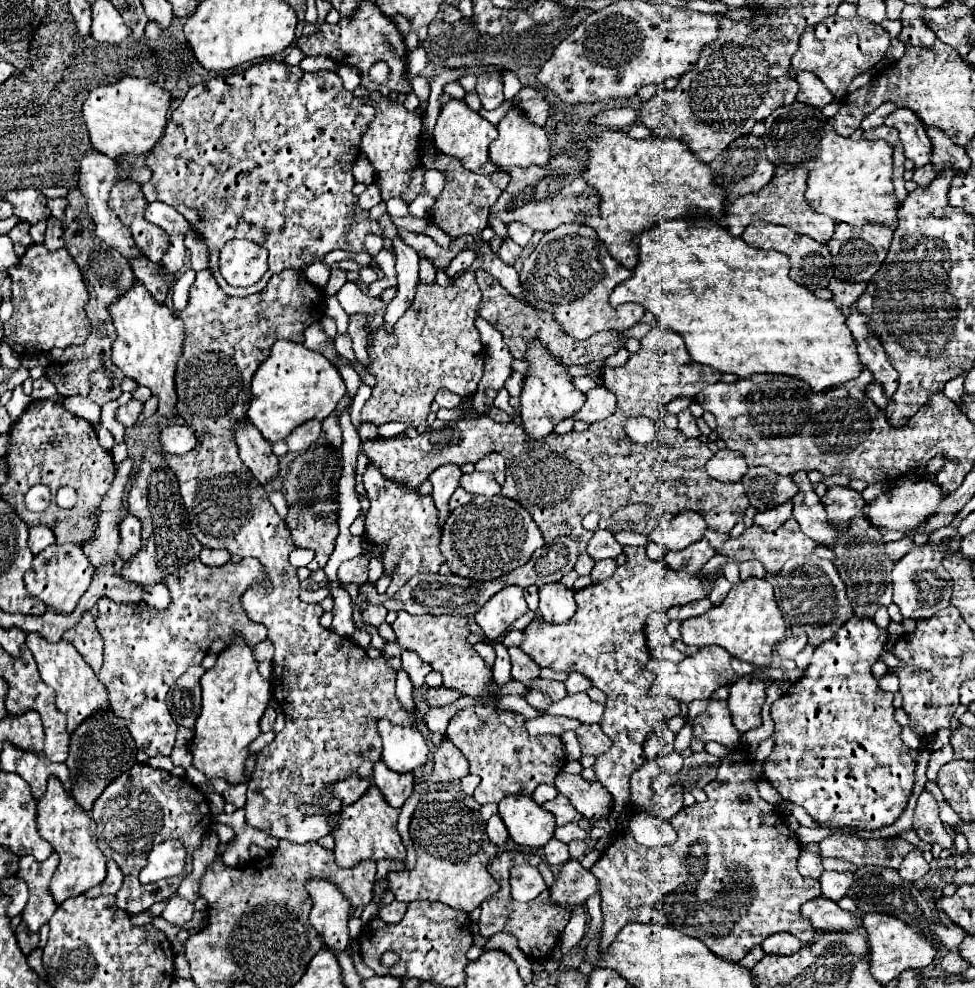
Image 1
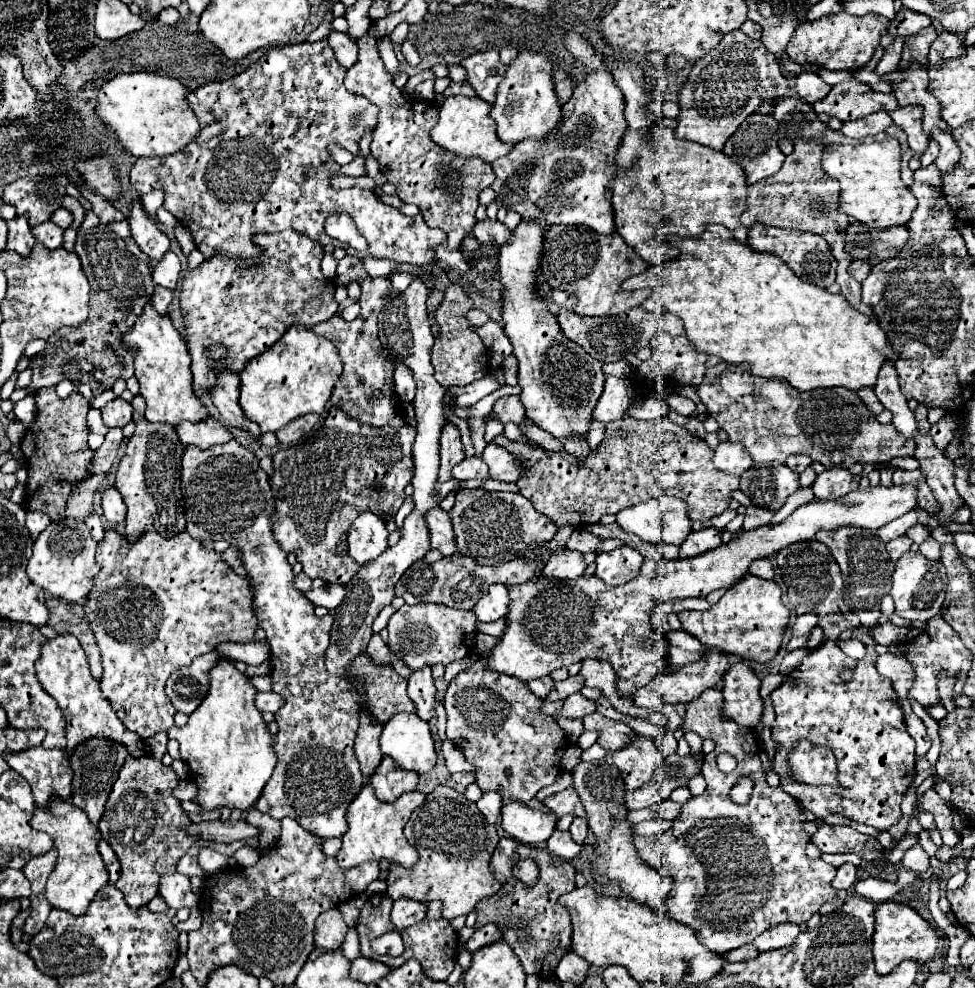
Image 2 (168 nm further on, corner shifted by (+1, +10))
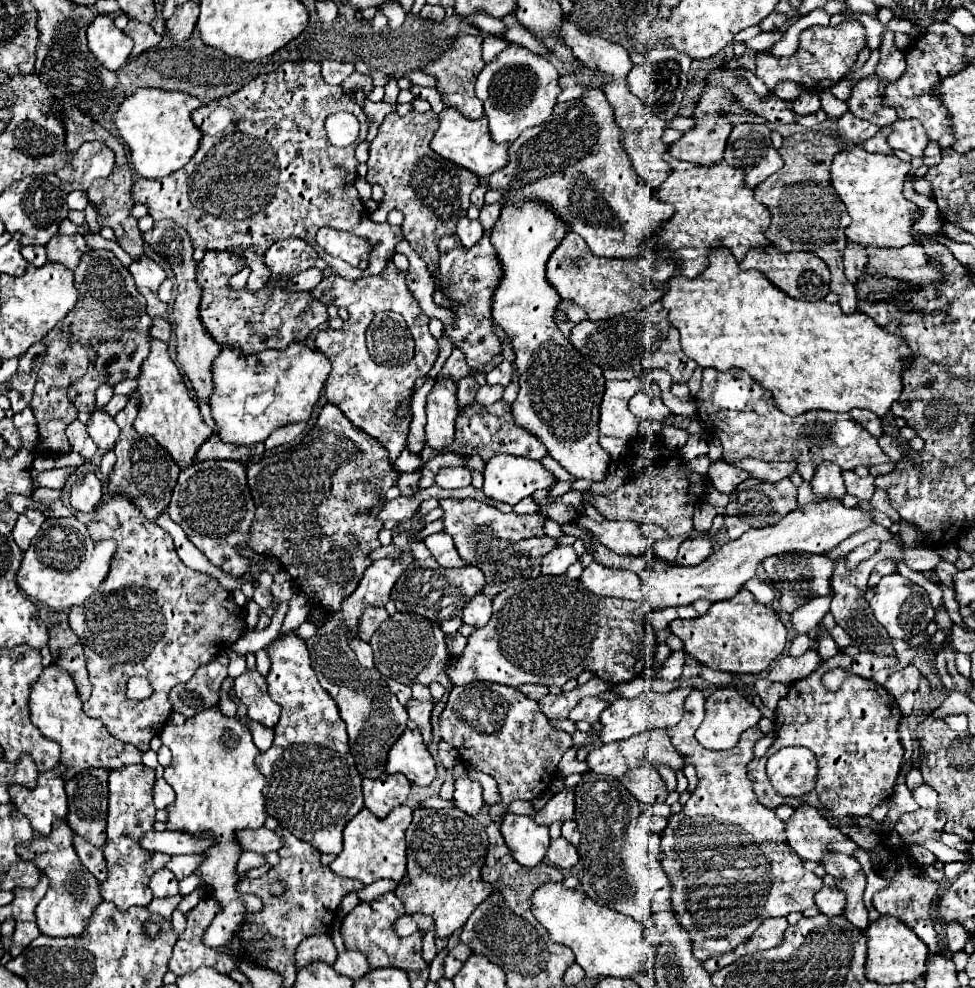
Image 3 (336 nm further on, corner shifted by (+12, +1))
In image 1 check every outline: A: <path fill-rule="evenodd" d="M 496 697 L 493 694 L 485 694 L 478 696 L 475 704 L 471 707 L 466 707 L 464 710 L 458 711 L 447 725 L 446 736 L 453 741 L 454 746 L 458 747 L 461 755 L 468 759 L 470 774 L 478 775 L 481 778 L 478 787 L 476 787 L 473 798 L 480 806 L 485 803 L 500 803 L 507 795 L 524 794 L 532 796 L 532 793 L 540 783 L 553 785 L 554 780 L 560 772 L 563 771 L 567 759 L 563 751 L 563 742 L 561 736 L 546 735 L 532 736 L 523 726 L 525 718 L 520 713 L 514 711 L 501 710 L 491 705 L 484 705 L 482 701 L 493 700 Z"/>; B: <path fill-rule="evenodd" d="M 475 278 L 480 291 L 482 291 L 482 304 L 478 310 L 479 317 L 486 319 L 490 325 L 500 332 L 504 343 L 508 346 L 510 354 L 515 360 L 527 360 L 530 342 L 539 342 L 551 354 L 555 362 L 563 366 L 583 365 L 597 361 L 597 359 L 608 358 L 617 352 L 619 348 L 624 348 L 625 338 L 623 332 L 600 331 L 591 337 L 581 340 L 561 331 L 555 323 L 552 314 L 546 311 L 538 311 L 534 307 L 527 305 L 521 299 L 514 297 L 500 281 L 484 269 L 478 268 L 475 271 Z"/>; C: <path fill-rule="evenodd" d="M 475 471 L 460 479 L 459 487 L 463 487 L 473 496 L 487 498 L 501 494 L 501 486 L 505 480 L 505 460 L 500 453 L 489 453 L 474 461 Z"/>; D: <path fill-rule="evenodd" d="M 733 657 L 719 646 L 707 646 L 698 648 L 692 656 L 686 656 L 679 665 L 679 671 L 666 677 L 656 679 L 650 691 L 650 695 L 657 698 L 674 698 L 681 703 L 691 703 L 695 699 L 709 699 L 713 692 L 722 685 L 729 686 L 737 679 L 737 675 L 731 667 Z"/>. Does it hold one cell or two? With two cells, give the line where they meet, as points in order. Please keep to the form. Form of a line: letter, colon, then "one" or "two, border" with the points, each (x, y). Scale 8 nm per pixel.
A: one
B: one
C: two, border (475, 470), (488, 471), (500, 486)
D: one

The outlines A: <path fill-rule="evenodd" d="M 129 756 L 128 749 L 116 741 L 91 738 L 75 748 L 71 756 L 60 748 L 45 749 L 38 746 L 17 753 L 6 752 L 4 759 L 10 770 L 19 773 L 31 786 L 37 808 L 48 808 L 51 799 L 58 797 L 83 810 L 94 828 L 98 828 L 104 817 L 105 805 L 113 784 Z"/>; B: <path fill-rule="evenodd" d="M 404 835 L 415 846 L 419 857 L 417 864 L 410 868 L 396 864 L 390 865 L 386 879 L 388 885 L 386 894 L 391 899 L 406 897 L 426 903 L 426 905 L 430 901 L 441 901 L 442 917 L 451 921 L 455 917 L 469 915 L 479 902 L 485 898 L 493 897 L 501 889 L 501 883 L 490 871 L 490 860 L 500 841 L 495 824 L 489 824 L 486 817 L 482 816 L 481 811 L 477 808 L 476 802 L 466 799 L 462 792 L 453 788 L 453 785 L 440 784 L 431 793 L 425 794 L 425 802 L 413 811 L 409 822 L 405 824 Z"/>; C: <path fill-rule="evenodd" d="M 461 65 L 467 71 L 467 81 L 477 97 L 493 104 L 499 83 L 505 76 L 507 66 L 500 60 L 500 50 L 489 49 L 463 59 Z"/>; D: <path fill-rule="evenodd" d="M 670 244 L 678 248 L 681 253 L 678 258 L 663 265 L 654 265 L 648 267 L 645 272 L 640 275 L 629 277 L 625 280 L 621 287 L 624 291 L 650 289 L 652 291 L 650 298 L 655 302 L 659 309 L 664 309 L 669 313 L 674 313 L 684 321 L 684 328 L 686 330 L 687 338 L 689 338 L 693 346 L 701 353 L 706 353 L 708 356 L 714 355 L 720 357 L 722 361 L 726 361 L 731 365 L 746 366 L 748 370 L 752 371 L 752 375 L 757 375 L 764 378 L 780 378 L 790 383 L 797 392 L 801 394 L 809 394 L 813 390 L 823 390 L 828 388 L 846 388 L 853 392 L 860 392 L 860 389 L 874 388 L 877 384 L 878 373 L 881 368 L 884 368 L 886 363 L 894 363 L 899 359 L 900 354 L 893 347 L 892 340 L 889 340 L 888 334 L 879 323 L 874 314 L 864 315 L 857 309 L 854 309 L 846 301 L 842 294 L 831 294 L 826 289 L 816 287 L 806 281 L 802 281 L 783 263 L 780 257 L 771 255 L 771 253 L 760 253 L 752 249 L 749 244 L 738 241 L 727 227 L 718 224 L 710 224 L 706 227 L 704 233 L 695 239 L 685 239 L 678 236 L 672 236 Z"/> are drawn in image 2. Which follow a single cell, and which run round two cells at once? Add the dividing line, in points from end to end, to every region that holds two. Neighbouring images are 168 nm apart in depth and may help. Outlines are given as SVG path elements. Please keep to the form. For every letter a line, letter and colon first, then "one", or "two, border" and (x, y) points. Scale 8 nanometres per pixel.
A: two, border (69, 756), (69, 764), (72, 770), (70, 799)
B: one
C: one
D: one

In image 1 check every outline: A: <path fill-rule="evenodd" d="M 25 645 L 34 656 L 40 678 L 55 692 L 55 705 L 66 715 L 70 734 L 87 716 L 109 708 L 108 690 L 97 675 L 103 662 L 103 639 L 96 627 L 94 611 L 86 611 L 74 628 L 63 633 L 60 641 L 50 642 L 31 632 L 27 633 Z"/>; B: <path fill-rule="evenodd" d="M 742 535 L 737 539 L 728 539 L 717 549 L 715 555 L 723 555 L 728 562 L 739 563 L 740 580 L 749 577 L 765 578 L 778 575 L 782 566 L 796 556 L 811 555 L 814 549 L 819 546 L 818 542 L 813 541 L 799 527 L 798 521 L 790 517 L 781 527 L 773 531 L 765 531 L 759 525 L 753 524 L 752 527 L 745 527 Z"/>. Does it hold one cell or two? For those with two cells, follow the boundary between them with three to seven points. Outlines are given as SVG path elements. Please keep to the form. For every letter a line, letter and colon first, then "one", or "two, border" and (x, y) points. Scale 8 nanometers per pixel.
A: two, border (62, 640), (67, 640), (97, 673)
B: two, border (740, 564), (744, 560), (756, 559), (761, 563), (768, 575)

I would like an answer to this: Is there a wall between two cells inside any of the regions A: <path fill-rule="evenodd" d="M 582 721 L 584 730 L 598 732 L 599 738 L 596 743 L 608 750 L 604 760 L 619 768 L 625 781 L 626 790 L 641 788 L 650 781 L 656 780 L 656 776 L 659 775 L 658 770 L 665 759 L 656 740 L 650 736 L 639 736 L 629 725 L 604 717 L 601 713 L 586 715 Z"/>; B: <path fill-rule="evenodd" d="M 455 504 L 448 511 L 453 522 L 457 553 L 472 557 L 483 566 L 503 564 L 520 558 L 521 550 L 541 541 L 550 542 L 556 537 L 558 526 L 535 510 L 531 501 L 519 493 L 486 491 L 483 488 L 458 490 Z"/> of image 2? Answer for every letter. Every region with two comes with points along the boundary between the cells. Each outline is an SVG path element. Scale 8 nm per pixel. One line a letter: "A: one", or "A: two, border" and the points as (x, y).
A: two, border (639, 736), (622, 749), (608, 752)
B: one

